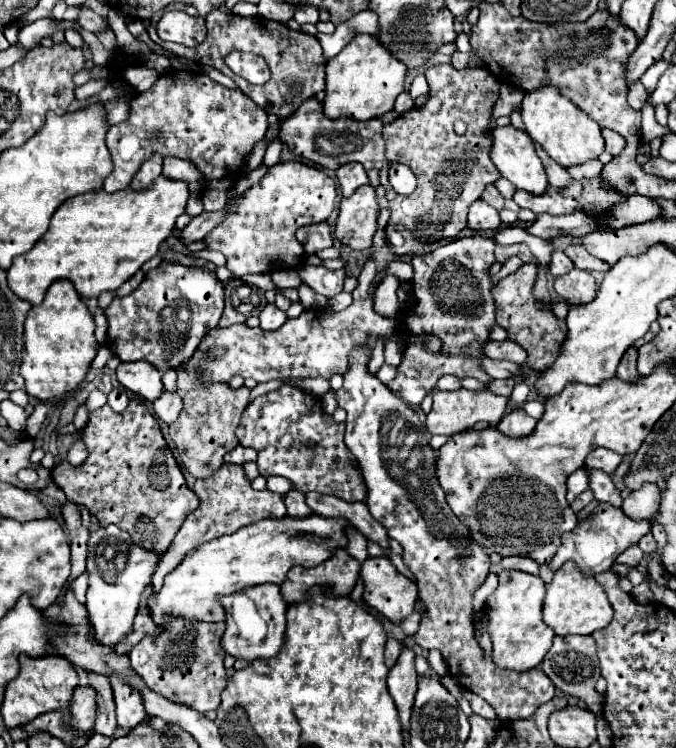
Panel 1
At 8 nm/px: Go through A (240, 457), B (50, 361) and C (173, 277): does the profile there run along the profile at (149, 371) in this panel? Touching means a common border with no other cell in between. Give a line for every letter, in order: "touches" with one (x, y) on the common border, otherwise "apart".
A: apart
B: apart
C: touches (146, 361)

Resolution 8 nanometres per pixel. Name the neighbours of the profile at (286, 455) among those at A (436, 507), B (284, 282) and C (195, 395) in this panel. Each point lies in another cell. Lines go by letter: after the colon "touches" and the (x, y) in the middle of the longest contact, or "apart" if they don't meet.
A: touches (355, 462)
B: apart
C: touches (238, 424)

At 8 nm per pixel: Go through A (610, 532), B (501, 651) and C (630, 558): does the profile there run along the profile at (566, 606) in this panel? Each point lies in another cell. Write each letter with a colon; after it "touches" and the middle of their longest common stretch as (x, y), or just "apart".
A: touches (577, 566)
B: touches (542, 613)
C: apart

